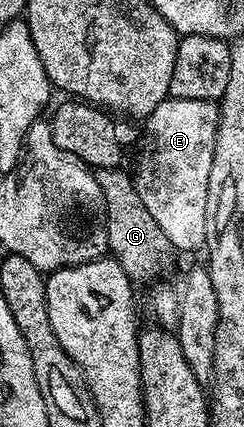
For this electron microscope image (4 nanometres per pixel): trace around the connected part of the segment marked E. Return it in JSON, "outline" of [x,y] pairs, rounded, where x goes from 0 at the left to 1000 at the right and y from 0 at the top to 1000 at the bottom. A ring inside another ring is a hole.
{"outline":[[[684,230],[586,283],[594,311],[553,400],[570,464],[730,593],[791,590],[840,569],[848,417],[865,417],[893,279],[898,253],[869,234]]]}

